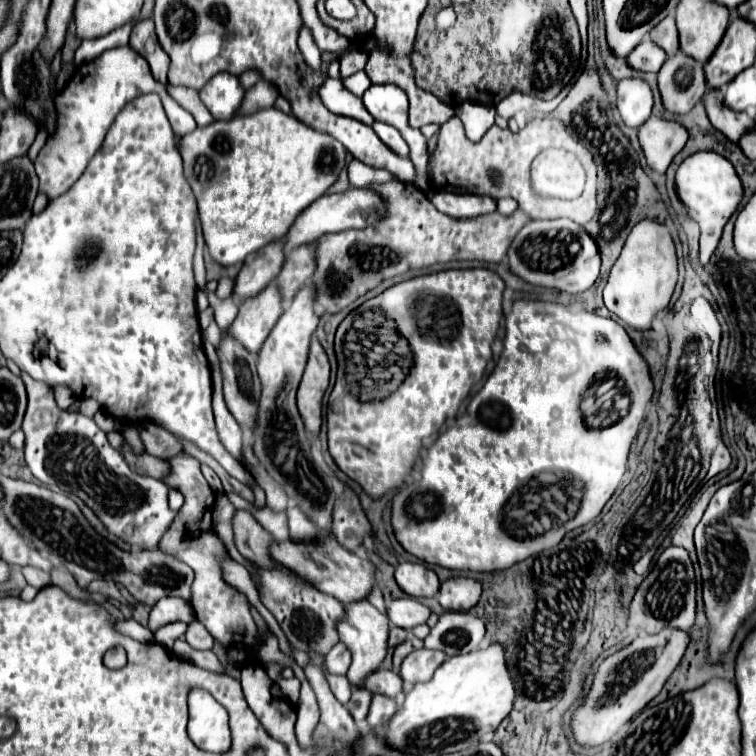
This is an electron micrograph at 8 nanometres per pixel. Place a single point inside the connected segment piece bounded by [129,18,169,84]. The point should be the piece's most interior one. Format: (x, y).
(144, 41)

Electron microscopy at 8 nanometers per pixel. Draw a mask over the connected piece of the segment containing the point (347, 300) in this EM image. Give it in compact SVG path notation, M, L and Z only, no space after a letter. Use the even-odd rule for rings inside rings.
M387 182L387 184L373 184L369 188L375 188L377 194L387 202L387 214L381 218L375 226L365 228L365 230L345 230L337 234L325 234L319 244L303 244L301 248L291 248L285 252L285 264L281 274L277 276L277 284L281 288L283 300L291 302L295 292L303 288L309 282L309 276L313 276L313 284L317 288L317 304L327 308L327 312L335 314L355 302L359 296L365 292L373 290L379 282L393 278L397 274L405 274L409 270L421 270L439 262L451 262L451 260L479 260L479 262L501 262L507 256L507 248L515 234L525 226L529 220L521 210L515 210L511 216L501 216L499 212L491 212L485 216L469 218L469 220L453 220L429 202L425 192L415 188L413 184L403 184L403 182ZM317 246L317 270L313 274L313 248Z

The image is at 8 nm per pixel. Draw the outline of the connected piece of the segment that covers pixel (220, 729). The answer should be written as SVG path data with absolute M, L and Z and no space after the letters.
M191 690L189 694L189 738L201 750L225 752L229 750L231 734L227 712L205 690Z

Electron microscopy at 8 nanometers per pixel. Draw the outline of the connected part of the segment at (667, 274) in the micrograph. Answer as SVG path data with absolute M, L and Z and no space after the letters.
M641 220L641 224L633 226L633 232L625 242L619 260L611 268L609 282L603 290L605 306L623 324L637 330L647 330L651 328L651 320L655 318L655 314L667 308L677 284L677 276L677 254L669 228L655 220Z

